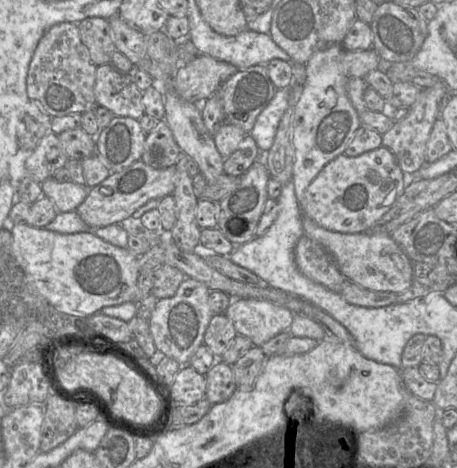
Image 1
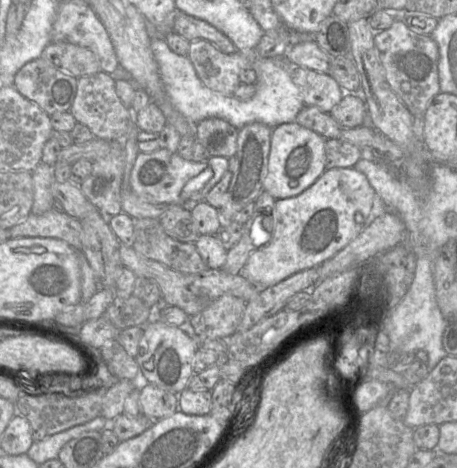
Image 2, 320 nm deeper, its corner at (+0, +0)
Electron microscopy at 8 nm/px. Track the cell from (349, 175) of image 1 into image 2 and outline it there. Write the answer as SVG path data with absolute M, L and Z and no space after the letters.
M354 167L327 168L299 195L275 201L272 239L251 253L239 274L257 288L268 288L297 272L319 266L370 224L375 196L367 177Z

